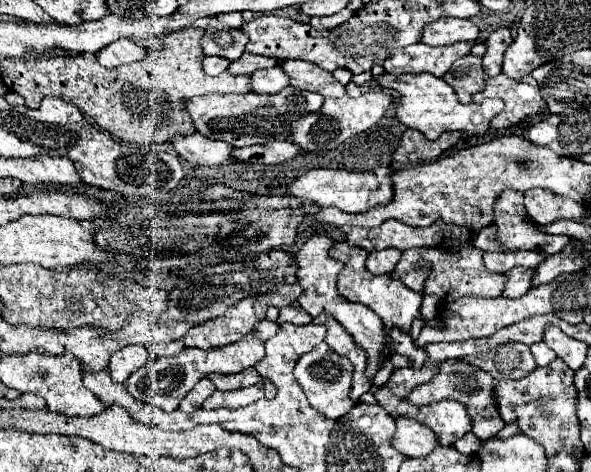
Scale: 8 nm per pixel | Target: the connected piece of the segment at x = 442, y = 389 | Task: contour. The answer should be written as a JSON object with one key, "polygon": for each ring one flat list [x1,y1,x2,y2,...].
{"polygon":[[448,359,448,361,440,363,440,367,438,367,436,375,432,377,432,381,412,389,412,393,406,397,406,401,410,401,416,407,426,407,426,405,438,403,442,399,452,399,452,401,462,403,468,409,468,415,470,415,470,421,472,421,472,433,478,439,484,441,488,437,494,437,506,425,502,421,500,413,498,413,492,383,494,383,494,379,486,371,464,363,462,359]]}

